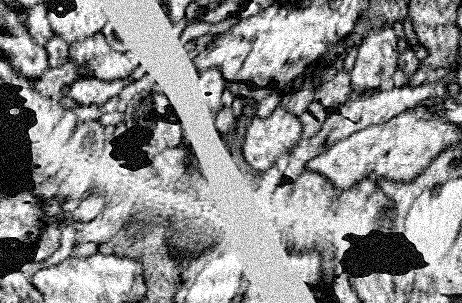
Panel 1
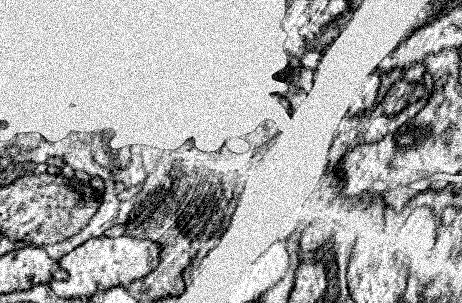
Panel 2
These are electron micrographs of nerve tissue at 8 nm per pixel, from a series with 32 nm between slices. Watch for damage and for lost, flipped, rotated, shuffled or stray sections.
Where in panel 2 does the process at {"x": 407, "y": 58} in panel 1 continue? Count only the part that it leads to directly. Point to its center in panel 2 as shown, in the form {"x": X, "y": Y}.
{"x": 415, "y": 75}

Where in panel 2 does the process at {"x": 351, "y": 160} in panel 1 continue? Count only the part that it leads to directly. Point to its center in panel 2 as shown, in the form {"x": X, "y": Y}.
{"x": 428, "y": 152}

